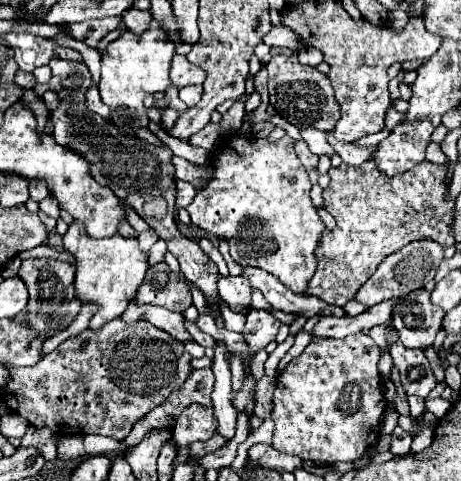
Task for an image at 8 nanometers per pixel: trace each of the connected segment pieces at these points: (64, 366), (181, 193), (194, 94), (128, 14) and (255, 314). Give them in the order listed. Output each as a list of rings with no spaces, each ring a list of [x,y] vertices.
[[[115,319],[101,331],[83,331],[77,337],[69,337],[31,367],[9,367],[11,379],[1,395],[7,401],[7,407],[27,419],[33,427],[47,427],[55,435],[97,433],[121,441],[129,435],[133,423],[165,403],[169,395],[187,381],[191,371],[191,355],[185,351],[183,343],[173,339],[167,331],[157,329],[149,321],[125,325],[125,321]]]
[[[177,181],[177,207],[187,207],[195,195],[197,195],[197,189],[191,183]]]
[[[189,85],[189,87],[181,87],[179,89],[179,99],[187,105],[187,107],[193,107],[193,105],[197,105],[199,103],[199,99],[201,99],[201,91],[203,91],[203,87],[195,87],[195,85]]]
[[[133,7],[123,11],[123,19],[125,19],[127,31],[137,33],[137,35],[141,35],[145,29],[149,29],[149,25],[153,21],[151,11],[141,11],[141,9],[133,9]]]
[[[251,309],[251,313],[247,315],[247,323],[243,329],[245,341],[251,347],[251,353],[265,349],[277,335],[279,331],[279,319],[275,319],[275,315],[267,309]]]

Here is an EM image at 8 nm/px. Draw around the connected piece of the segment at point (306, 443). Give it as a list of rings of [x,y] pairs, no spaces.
[[[355,333],[345,339],[317,339],[311,341],[305,351],[295,357],[287,367],[279,373],[275,393],[273,393],[273,411],[271,419],[275,421],[273,447],[281,453],[297,455],[303,461],[327,463],[333,465],[337,461],[353,463],[363,453],[367,453],[381,429],[379,421],[385,413],[385,397],[381,391],[381,377],[377,371],[379,347],[365,333]]]

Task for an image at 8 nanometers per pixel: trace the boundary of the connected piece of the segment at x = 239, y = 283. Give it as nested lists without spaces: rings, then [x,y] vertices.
[[[217,275],[217,287],[221,299],[233,309],[239,311],[241,307],[251,305],[251,285],[245,277],[223,277]]]

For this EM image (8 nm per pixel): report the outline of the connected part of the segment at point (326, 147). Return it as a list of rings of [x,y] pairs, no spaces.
[[[309,127],[309,129],[303,129],[301,135],[303,135],[303,139],[305,139],[307,145],[309,145],[309,149],[311,149],[315,155],[329,155],[329,157],[335,155],[335,149],[333,149],[331,143],[327,141],[327,135],[329,135],[327,131],[319,131],[319,129]]]

